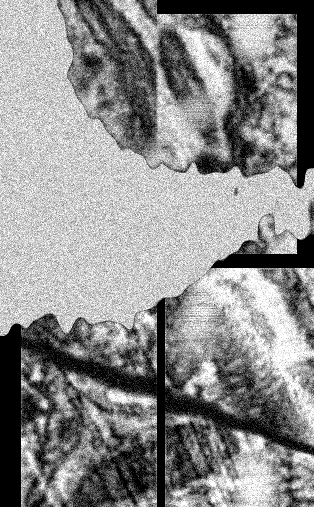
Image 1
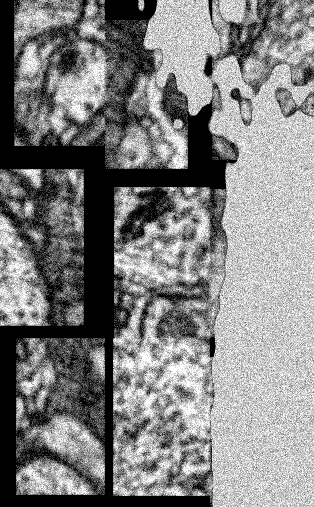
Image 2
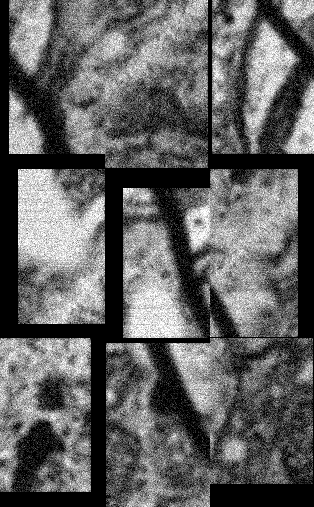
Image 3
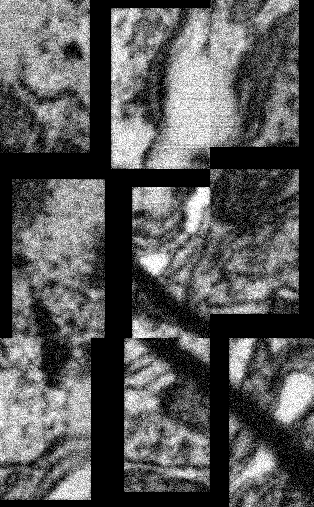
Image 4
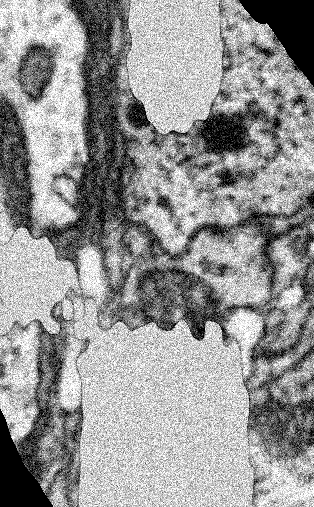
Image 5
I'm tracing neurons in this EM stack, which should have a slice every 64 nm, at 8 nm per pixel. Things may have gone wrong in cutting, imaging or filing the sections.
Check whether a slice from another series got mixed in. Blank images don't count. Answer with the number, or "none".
2

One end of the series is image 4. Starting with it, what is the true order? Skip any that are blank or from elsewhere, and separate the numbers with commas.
4, 1, 5, 3

